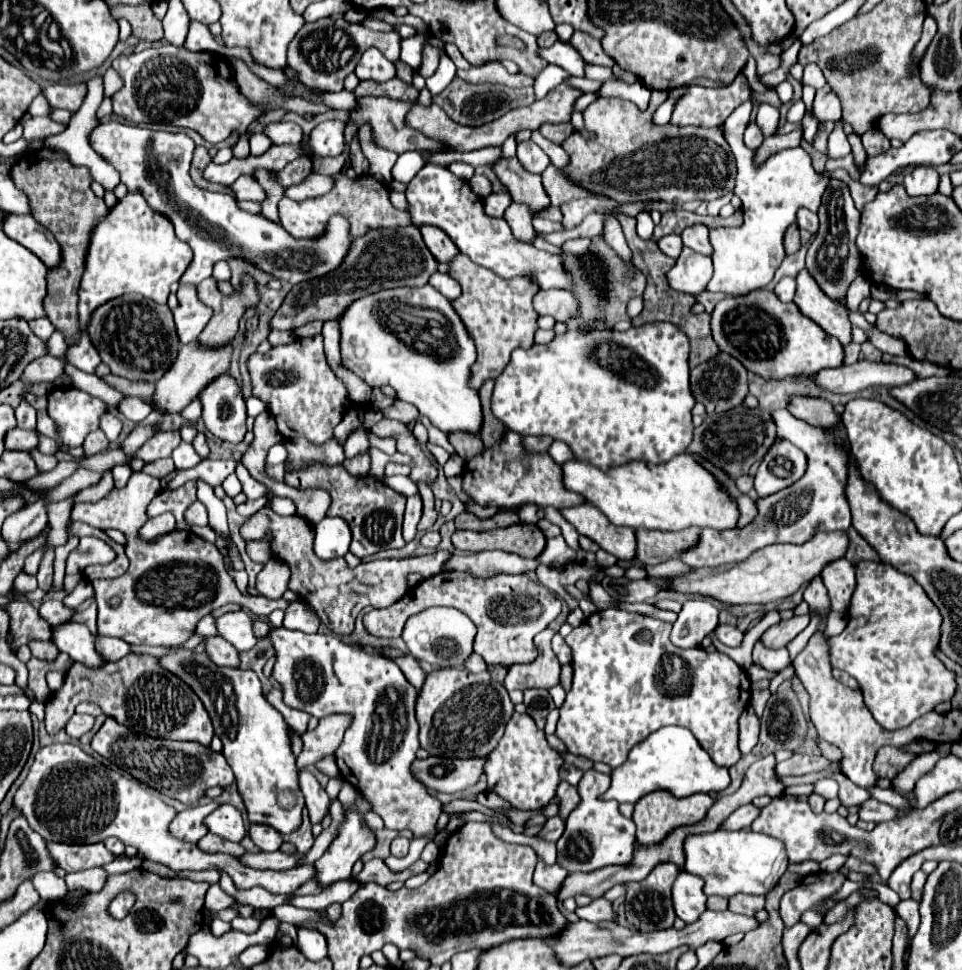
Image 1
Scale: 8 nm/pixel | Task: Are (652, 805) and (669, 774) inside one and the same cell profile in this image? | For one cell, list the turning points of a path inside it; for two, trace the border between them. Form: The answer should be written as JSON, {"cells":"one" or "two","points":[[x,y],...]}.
{"cells":"two","points":[[635,804],[642,797],[648,796],[648,793],[659,790],[671,793],[678,799],[688,798],[696,793],[709,794]]}

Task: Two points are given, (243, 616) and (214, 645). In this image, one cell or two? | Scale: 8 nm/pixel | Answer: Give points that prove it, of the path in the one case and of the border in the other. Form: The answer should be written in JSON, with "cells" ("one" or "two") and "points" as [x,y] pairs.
{"cells":"two","points":[[219,636],[226,639],[226,641],[229,641],[229,644],[232,644],[240,652]]}

